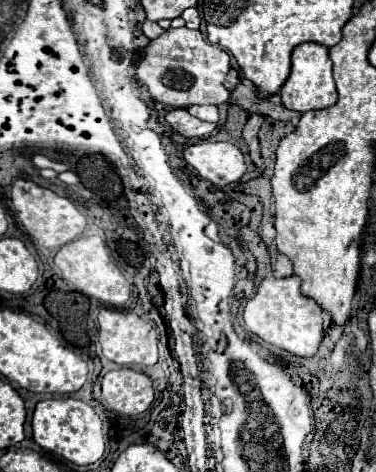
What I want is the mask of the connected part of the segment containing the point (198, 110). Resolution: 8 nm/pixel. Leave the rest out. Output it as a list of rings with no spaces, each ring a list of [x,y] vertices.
[[[192,106],[188,112],[196,118],[202,118],[206,122],[218,122],[218,108],[216,106]]]

